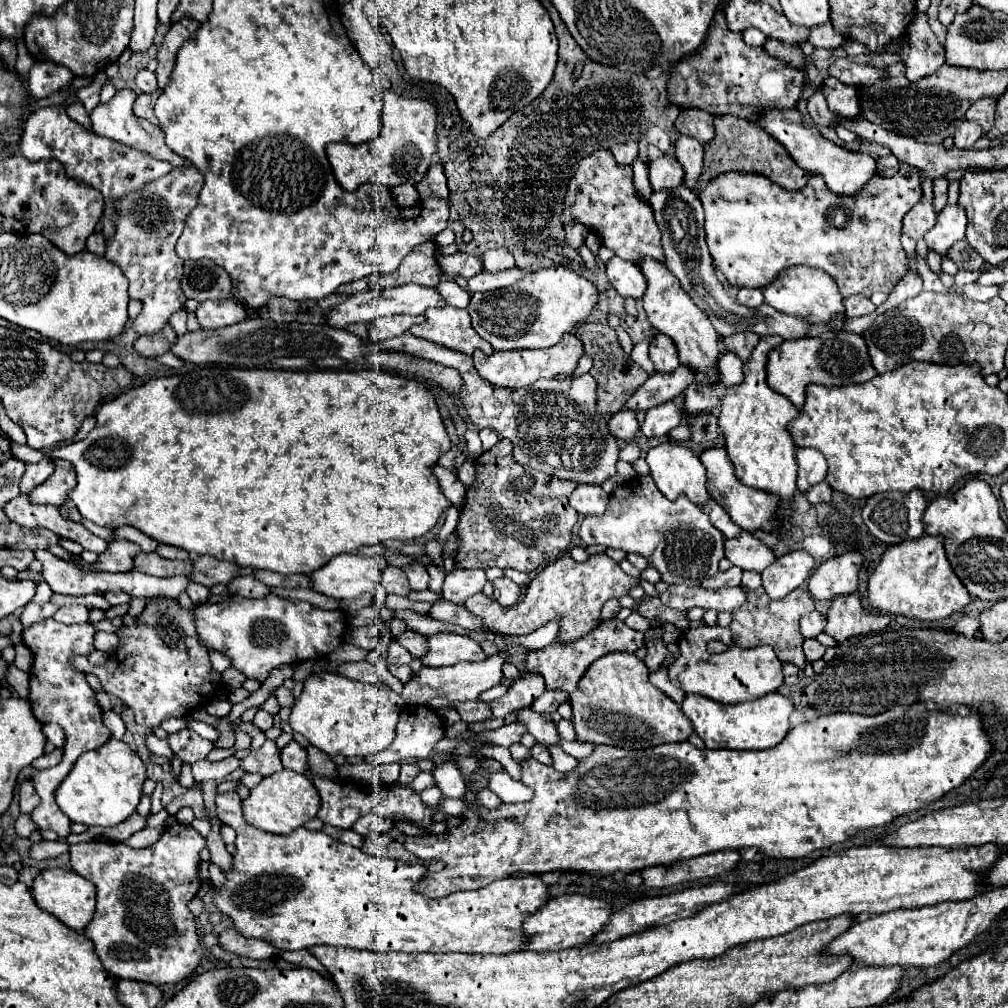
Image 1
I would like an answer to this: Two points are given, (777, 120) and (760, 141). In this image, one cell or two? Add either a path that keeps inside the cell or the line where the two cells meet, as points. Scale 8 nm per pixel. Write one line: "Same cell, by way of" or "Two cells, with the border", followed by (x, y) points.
Two cells, with the border (753, 121), (758, 128), (765, 130), (772, 138), (780, 142), (800, 168), (810, 173)

